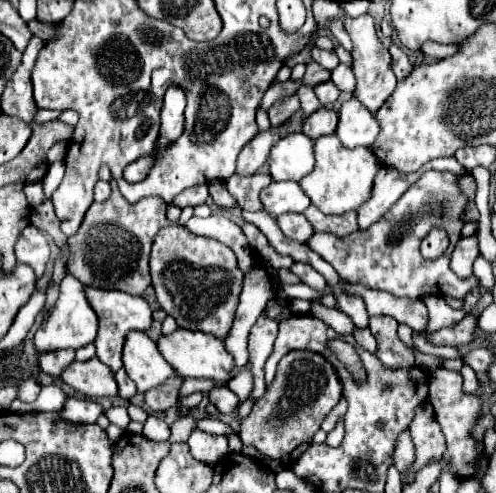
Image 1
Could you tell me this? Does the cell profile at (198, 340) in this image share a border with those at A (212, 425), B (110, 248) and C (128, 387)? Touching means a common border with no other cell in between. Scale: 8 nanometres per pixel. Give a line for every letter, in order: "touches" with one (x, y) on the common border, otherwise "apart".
A: apart
B: apart
C: apart

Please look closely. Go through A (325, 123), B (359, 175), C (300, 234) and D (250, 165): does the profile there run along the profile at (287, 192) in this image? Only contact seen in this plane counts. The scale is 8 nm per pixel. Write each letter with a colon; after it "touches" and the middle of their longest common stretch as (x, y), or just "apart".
A: apart
B: touches (305, 193)
C: touches (289, 212)
D: apart

